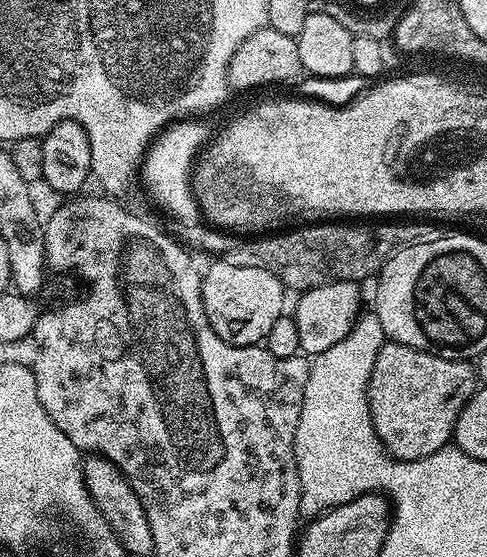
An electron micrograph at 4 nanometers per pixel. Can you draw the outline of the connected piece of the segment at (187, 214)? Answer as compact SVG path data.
M199 117L187 118L163 128L144 154L139 177L141 187L144 186L153 202L170 216L173 235L193 251L200 250L216 256L226 242L219 229L204 221L191 180L200 151L214 136L214 129L206 121Z

